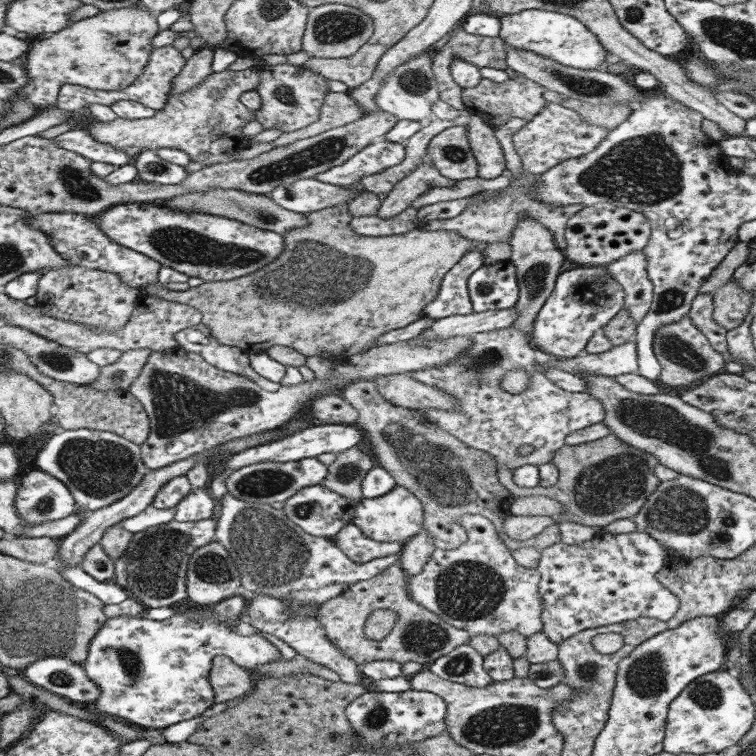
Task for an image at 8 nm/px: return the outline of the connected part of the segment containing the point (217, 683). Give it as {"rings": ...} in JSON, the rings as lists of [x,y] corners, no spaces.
{"rings":[[[216,655],[211,662],[209,680],[214,703],[227,703],[251,693],[253,677],[224,655]]]}

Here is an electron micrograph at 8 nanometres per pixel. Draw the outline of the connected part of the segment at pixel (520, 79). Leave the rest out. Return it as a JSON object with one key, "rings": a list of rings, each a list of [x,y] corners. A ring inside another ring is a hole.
{"rings":[[[517,75],[502,84],[483,78],[480,83],[470,89],[461,89],[461,102],[465,109],[472,114],[481,115],[490,126],[506,125],[510,118],[518,118],[530,122],[546,107],[547,101],[543,98],[545,89],[540,84],[528,80],[524,75]]]}

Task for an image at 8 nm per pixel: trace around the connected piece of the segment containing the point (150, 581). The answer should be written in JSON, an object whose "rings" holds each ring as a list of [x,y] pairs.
{"rings":[[[219,518],[197,520],[196,522],[170,522],[148,527],[133,533],[133,539],[126,552],[115,562],[112,582],[142,604],[146,610],[171,607],[180,600],[186,600],[186,571],[190,557],[195,550],[215,540]]]}

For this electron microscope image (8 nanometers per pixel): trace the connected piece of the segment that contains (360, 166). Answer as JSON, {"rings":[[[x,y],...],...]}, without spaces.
{"rings":[[[384,139],[382,142],[366,146],[364,150],[354,154],[344,164],[317,174],[315,179],[333,185],[347,186],[360,181],[366,176],[372,176],[387,168],[397,166],[404,161],[404,158],[404,144]]]}

